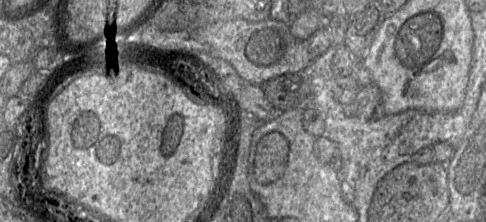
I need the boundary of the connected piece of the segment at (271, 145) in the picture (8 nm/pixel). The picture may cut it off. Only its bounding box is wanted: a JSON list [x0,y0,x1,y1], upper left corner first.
[254,132,289,185]

